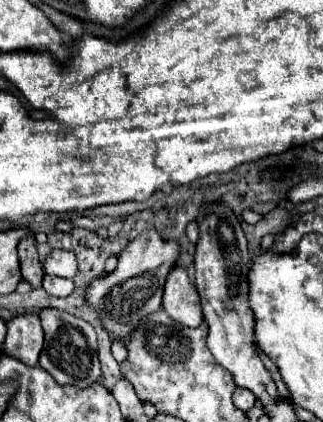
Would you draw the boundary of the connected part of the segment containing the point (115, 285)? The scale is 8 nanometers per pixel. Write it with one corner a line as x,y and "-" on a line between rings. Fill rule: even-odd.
154,229
144,231
134,241
130,241
130,245
120,253
118,267
114,273
92,281
92,285
86,291
86,297
90,307
100,313
102,325
110,333
110,337
124,339
132,333
132,329
138,327
138,323
146,315
160,309
166,277
170,269
176,267
178,257
180,245
176,241
164,241

